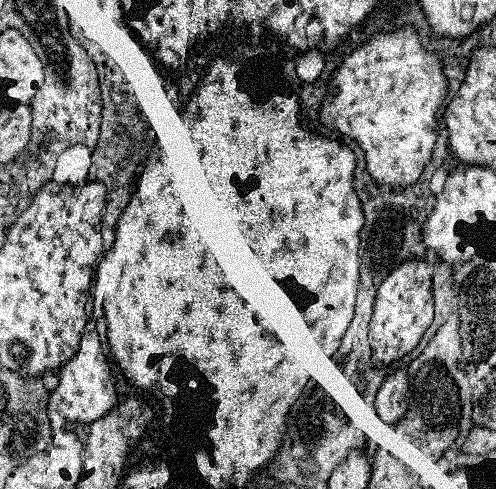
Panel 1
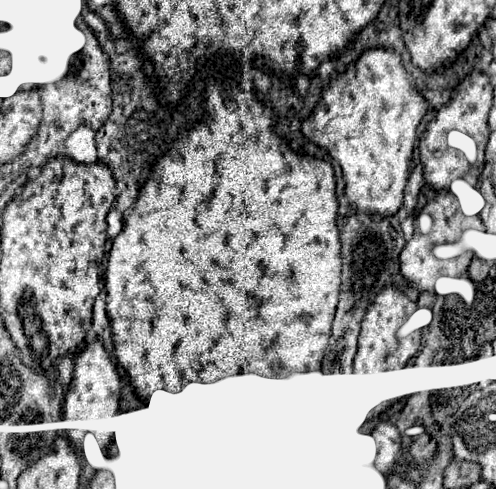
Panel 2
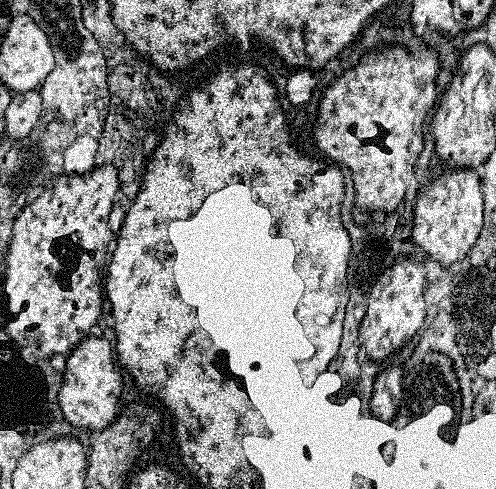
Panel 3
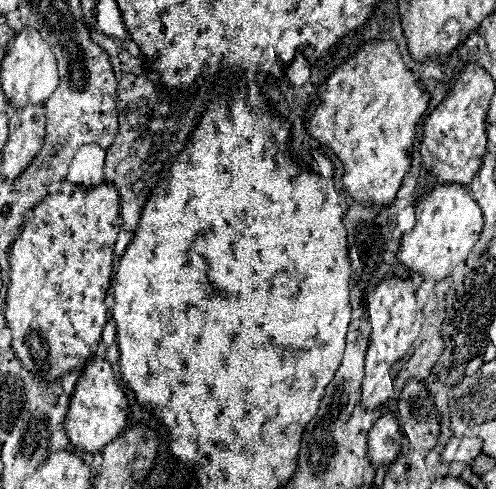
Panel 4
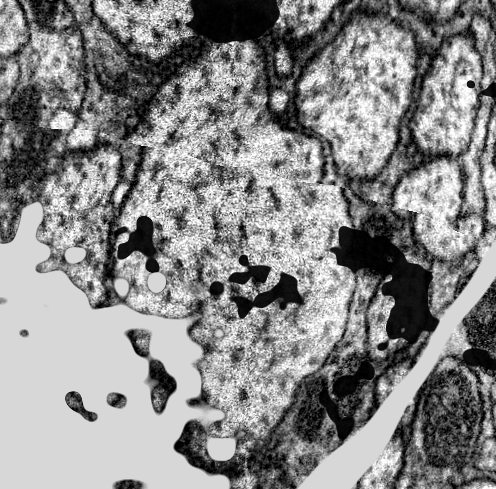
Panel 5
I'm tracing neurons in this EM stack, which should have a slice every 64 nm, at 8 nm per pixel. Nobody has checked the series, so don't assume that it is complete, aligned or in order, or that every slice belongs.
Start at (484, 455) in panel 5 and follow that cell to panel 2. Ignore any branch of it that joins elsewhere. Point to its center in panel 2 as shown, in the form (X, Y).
(458, 475)

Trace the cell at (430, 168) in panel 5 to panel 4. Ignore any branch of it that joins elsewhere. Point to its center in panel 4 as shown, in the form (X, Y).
(449, 220)

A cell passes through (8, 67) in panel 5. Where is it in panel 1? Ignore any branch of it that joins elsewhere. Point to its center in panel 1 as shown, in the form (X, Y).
(13, 125)

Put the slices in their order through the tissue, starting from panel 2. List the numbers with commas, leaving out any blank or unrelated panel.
2, 4, 1, 3, 5

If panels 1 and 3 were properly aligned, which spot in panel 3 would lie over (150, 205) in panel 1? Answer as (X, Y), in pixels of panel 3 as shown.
(157, 220)

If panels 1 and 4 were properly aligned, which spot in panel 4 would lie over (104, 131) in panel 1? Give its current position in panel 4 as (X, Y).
(119, 125)

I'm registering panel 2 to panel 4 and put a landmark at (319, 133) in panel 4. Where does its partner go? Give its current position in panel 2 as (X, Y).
(321, 135)

